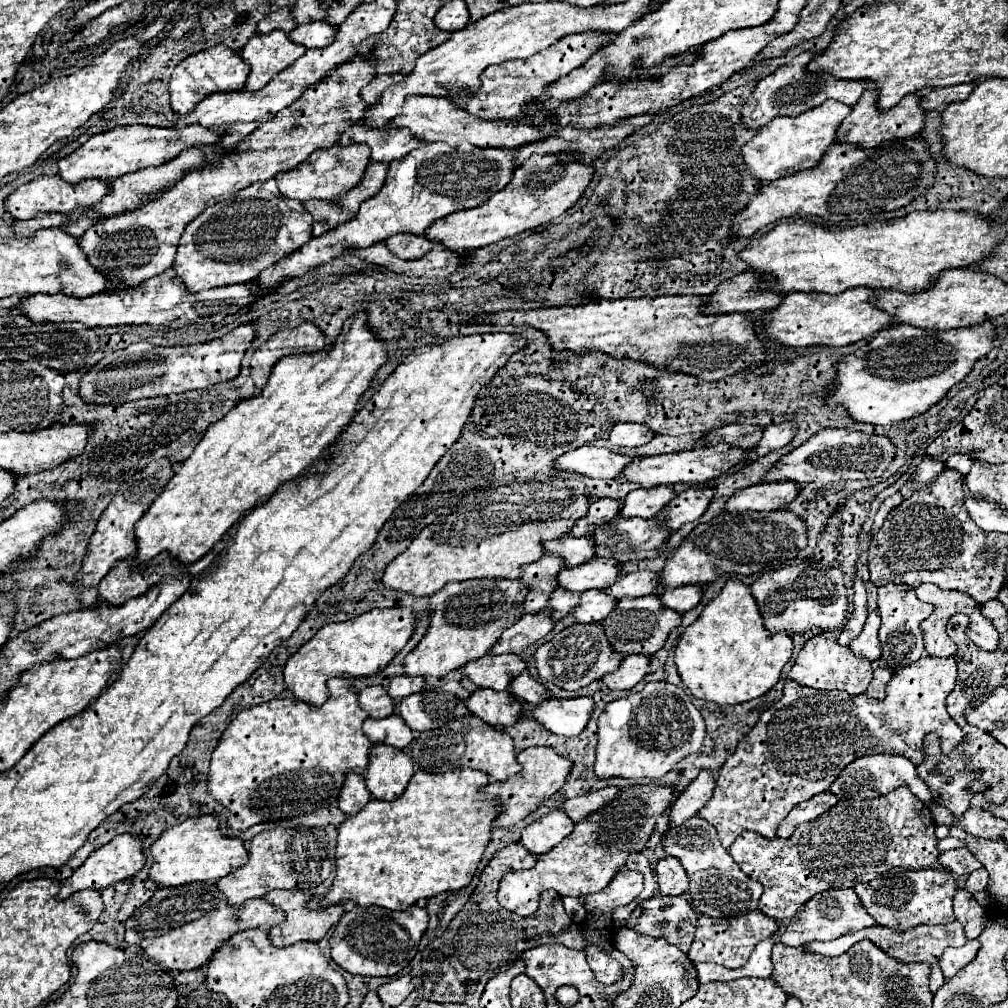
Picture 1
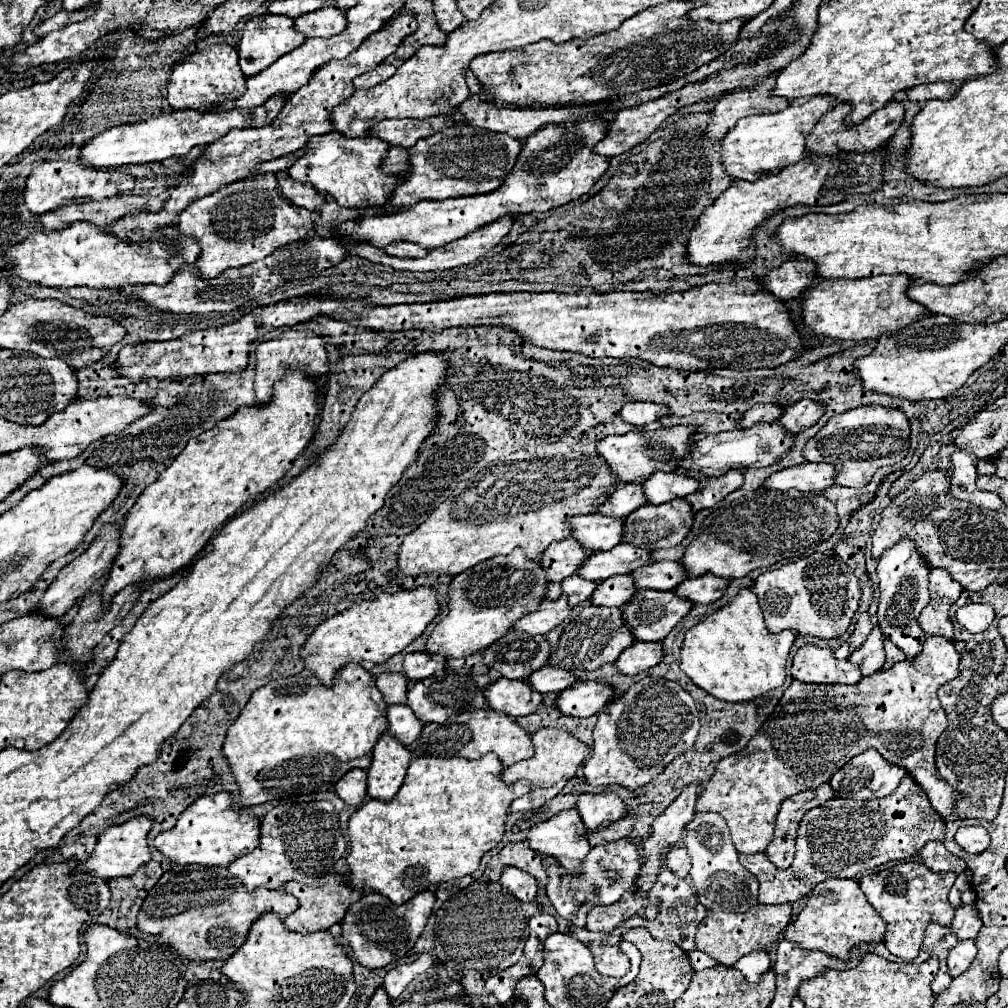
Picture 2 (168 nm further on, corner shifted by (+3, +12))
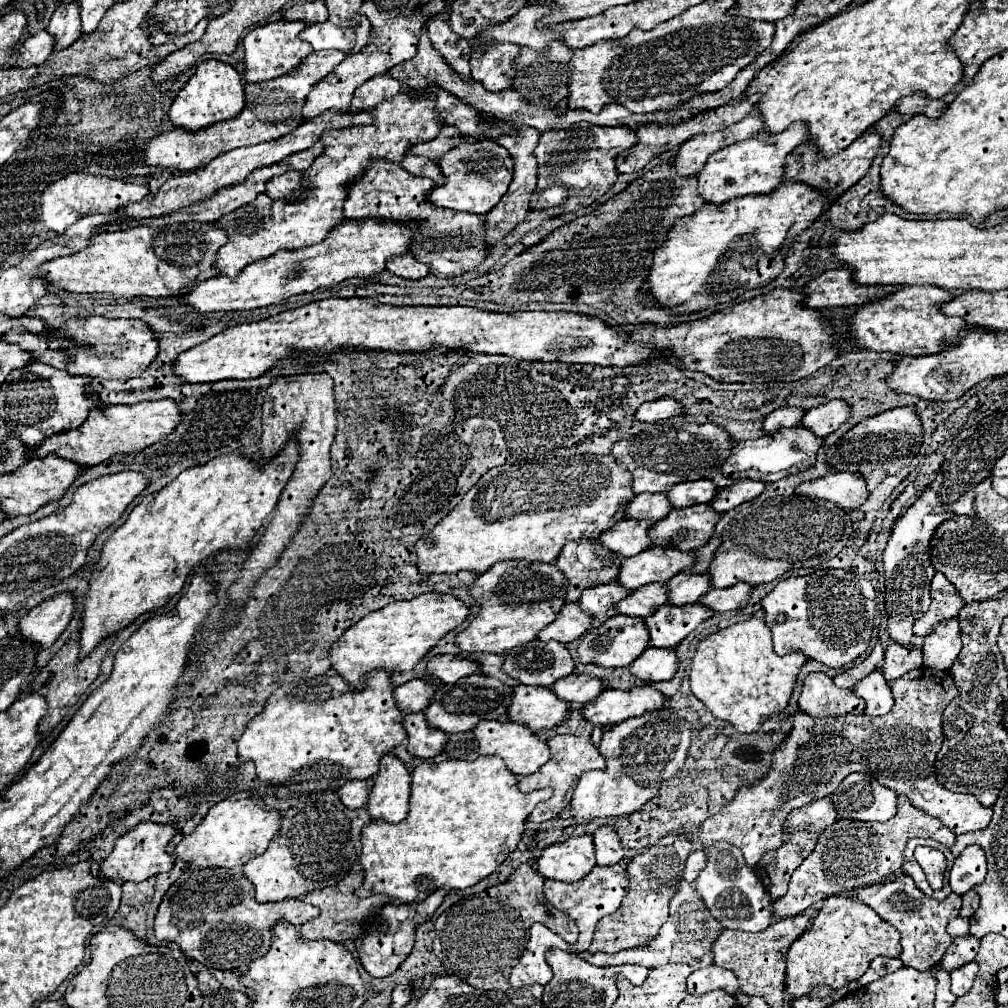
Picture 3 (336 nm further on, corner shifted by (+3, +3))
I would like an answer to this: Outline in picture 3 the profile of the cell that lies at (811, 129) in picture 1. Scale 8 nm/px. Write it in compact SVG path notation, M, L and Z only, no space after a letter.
M796 121L778 135L760 131L752 139L732 143L732 145L720 149L718 153L710 155L710 161L706 161L704 169L698 173L698 193L702 195L702 199L706 203L712 203L716 207L724 205L726 201L730 201L734 197L766 195L766 193L774 191L782 181L786 155L804 141L806 141L806 123Z

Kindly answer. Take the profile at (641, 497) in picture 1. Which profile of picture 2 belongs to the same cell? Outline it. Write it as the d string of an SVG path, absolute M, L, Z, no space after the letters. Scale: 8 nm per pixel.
M654 472L642 482L642 492L648 504L664 504L674 498L684 498L696 492L698 482L686 474Z

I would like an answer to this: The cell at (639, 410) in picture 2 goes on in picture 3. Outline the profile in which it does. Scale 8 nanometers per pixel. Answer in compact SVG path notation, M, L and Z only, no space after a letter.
M666 397L666 399L656 399L656 401L650 401L650 403L644 403L638 411L636 411L636 419L638 421L660 421L660 419L670 419L674 415L680 415L684 413L682 405L678 401L674 401L672 397Z

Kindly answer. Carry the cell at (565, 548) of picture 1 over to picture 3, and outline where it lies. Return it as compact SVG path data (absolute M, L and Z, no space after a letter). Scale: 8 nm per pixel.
M622 519L612 529L604 531L602 537L598 537L598 541L622 557L632 557L638 555L642 549L650 547L648 529L650 521Z

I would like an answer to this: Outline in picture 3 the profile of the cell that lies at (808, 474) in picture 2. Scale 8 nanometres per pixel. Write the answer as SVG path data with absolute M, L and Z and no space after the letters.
M828 473L826 477L820 477L816 481L802 483L796 493L812 499L818 497L832 501L846 511L858 509L868 499L866 479L858 473Z

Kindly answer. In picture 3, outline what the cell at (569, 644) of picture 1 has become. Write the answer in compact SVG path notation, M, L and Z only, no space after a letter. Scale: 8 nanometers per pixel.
M616 615L608 619L600 629L584 633L580 639L580 661L582 663L594 663L600 667L616 669L616 667L628 667L634 659L638 659L650 641L650 633L646 633L646 623L640 617L630 617L630 615Z

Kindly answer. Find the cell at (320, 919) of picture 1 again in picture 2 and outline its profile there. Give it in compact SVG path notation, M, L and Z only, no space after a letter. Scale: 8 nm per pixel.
M322 876L318 878L312 886L300 884L300 882L290 882L282 886L286 892L296 896L300 900L300 906L296 912L292 912L288 918L284 918L284 926L292 932L308 934L308 932L318 932L318 930L328 930L334 922L340 922L344 918L344 912L350 904L358 900L358 894L354 888L350 888L342 876Z

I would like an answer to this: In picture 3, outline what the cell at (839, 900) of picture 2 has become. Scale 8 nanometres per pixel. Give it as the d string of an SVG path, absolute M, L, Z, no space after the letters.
M828 897L812 927L796 939L788 951L786 993L800 997L808 995L818 985L840 989L850 981L860 979L874 957L882 955L896 959L900 953L900 933L890 923L882 921L870 907L856 897Z

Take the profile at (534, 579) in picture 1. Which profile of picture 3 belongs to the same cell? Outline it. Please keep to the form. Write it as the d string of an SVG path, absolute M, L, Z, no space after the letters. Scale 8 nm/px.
M578 539L568 541L562 547L554 565L570 583L566 601L578 601L584 589L614 581L614 577L618 577L620 563L622 559L618 555L610 553L610 549L598 545L594 539Z

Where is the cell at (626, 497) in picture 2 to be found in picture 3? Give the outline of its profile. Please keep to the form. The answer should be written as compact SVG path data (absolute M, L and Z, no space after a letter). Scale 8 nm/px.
M642 493L636 495L634 501L626 509L626 517L632 519L650 519L650 521L660 521L670 513L670 503L666 493Z

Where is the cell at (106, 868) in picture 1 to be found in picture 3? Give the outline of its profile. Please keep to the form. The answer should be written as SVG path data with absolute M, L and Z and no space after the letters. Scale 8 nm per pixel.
M140 823L134 829L130 829L126 835L122 835L116 841L114 851L102 861L102 875L108 879L122 879L122 881L132 881L132 883L140 883L146 881L152 875L170 871L174 865L174 859L170 857L170 853L166 851L170 839L176 835L176 829L172 825L160 825L160 823Z

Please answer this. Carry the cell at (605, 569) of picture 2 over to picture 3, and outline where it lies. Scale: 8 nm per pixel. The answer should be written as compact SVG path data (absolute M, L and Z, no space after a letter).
M650 547L630 559L624 559L616 581L626 589L638 589L648 583L666 583L694 563L694 551Z

